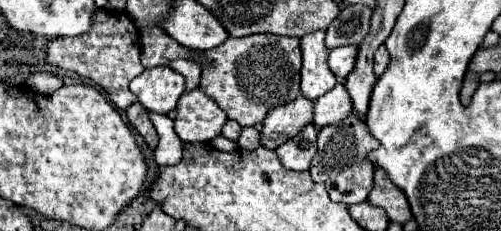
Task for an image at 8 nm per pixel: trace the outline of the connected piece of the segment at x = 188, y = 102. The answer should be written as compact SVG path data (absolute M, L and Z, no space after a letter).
M201 89L185 91L177 103L175 133L185 143L209 143L221 133L227 115Z

